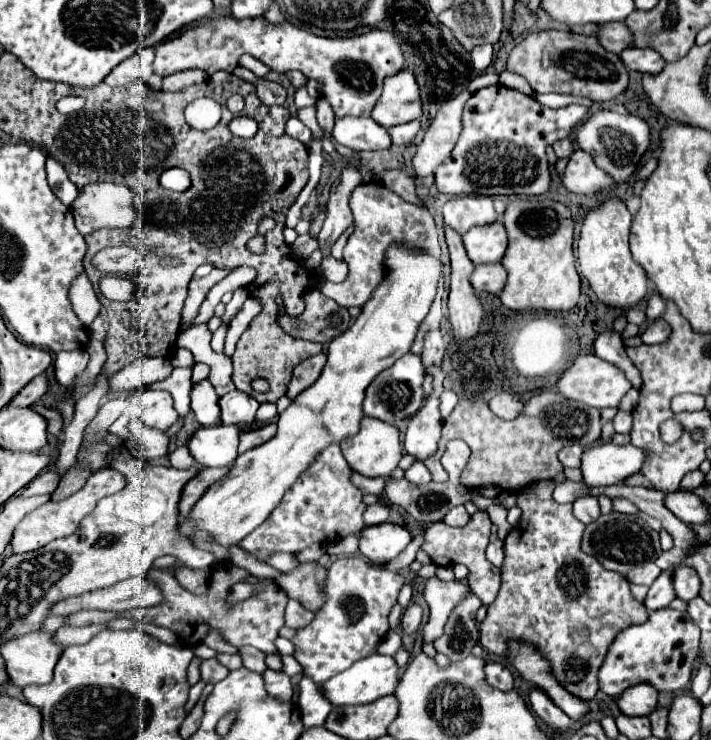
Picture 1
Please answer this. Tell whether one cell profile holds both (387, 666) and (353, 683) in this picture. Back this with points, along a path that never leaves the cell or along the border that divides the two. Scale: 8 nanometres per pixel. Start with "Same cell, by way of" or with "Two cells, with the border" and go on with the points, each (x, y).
Same cell, by way of (369, 666)

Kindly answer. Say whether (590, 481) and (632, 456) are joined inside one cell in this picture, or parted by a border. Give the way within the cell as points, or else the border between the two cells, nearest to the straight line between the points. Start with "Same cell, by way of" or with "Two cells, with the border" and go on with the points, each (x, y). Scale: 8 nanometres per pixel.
Same cell, by way of (613, 469)

